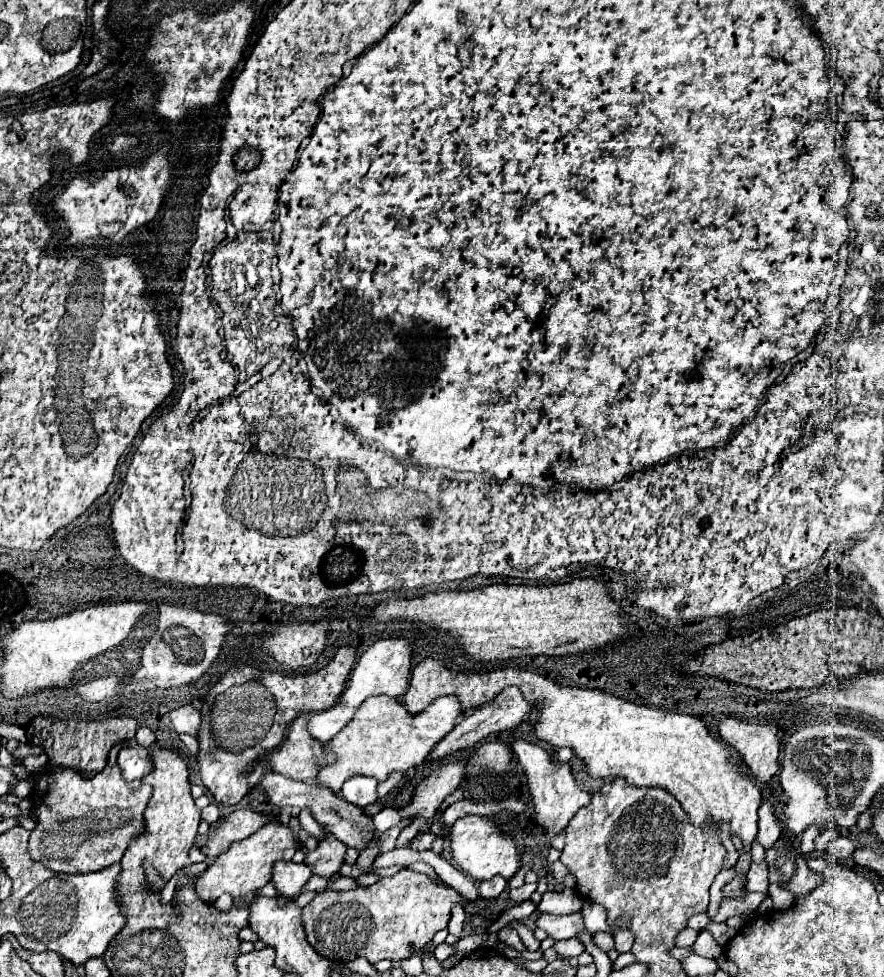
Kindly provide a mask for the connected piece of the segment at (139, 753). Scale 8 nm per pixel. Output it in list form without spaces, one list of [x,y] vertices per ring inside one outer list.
[[[124,747],[118,753],[118,765],[122,769],[122,777],[126,781],[136,781],[142,779],[144,773],[150,771],[150,755],[146,747]]]

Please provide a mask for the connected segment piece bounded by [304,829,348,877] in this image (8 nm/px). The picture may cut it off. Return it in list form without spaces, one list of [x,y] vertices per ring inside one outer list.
[[[324,829],[324,839],[318,841],[314,851],[306,853],[304,863],[312,865],[316,875],[324,875],[330,877],[332,873],[336,873],[346,857],[346,845],[340,843],[328,829]]]

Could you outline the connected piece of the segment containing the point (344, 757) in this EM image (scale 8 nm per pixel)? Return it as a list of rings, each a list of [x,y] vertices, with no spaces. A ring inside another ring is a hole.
[[[456,695],[434,699],[422,713],[408,713],[396,697],[370,697],[358,709],[356,717],[326,747],[336,753],[332,767],[322,767],[318,781],[332,791],[340,791],[342,783],[352,775],[368,775],[386,781],[392,771],[406,771],[426,761],[430,751],[462,721],[464,711]]]

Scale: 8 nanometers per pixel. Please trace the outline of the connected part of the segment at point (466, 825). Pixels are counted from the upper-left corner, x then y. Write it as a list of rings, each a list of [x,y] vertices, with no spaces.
[[[480,815],[460,817],[452,825],[448,839],[456,867],[464,875],[470,875],[476,881],[484,881],[494,875],[502,875],[504,879],[510,879],[520,869],[520,851],[516,849],[514,841],[500,831],[500,825],[496,825],[490,817],[480,817]]]

